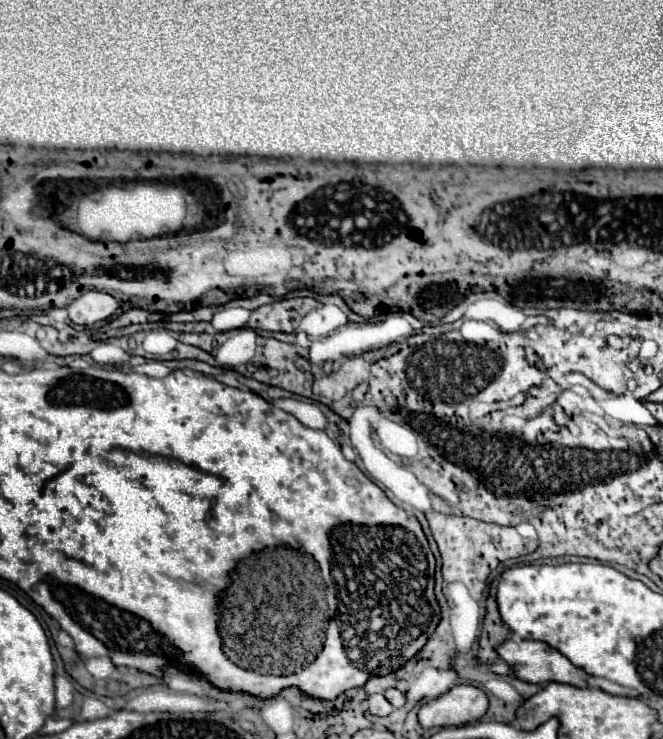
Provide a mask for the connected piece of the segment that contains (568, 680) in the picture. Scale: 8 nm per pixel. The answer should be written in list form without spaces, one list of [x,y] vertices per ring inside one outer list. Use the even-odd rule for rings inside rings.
[[[504,640],[500,646],[496,646],[498,656],[512,668],[514,678],[530,682],[530,684],[544,684],[544,682],[562,682],[562,684],[572,684],[572,686],[586,686],[588,674],[580,668],[576,668],[564,654],[548,646],[546,642],[538,640]]]

